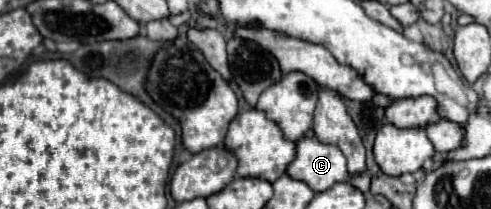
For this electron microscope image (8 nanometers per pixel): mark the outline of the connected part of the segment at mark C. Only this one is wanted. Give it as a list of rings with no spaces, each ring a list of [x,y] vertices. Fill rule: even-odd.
[[[304,137],[296,143],[296,157],[286,167],[286,175],[296,181],[306,181],[316,193],[348,179],[342,151],[336,145],[318,141],[316,137]]]

